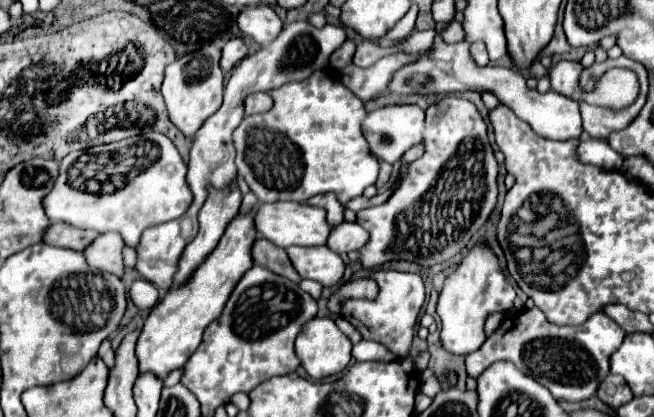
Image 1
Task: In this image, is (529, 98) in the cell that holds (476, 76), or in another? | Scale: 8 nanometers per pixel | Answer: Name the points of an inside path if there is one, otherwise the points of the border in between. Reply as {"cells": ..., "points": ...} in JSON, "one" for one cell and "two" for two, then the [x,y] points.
{"cells":"one","points":[[503,89]]}

